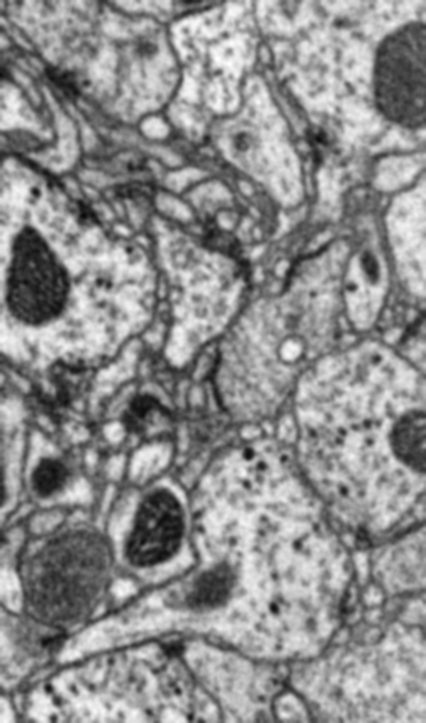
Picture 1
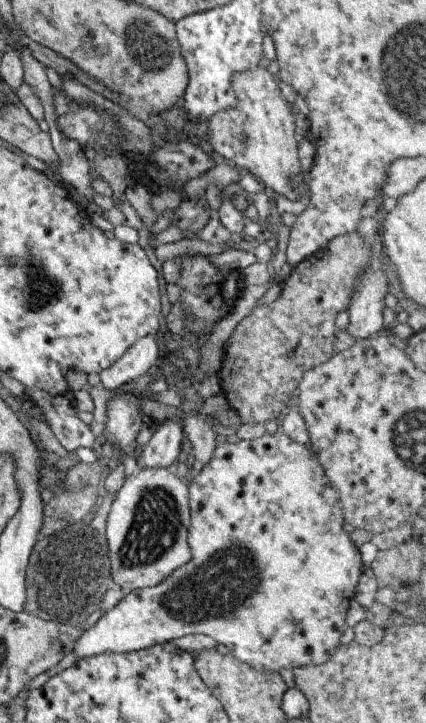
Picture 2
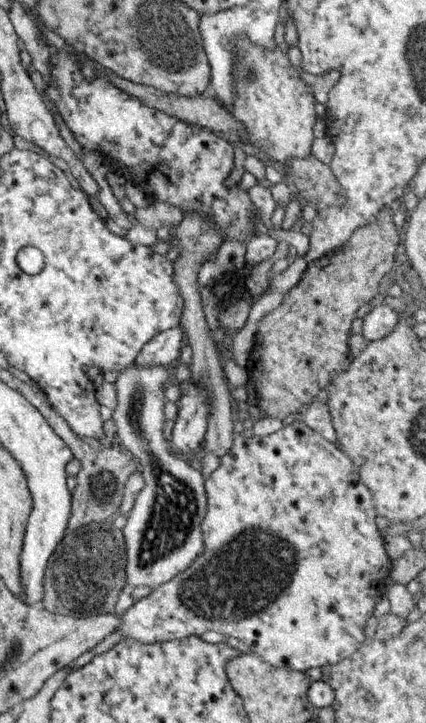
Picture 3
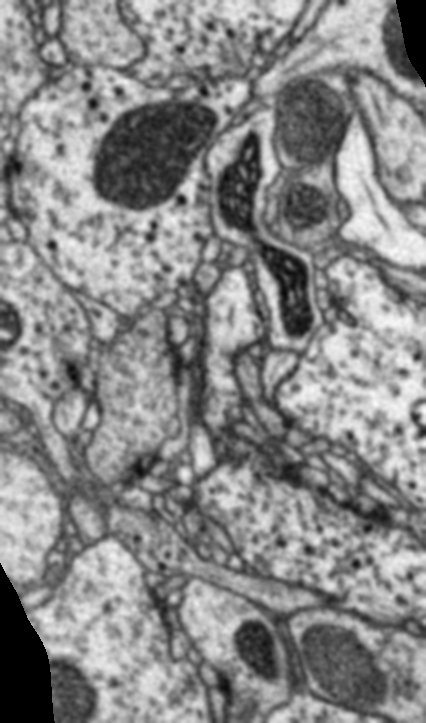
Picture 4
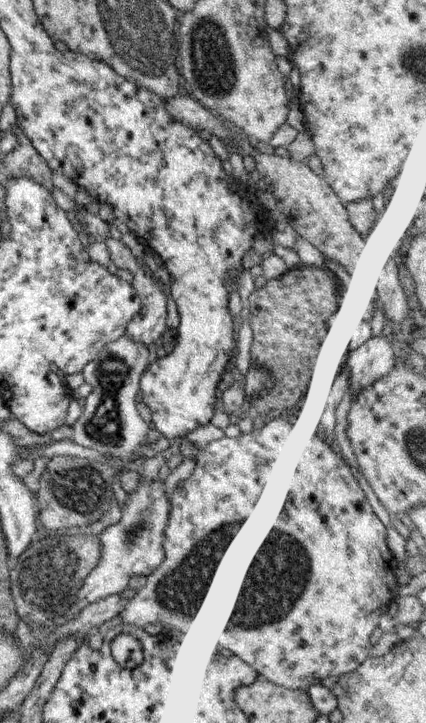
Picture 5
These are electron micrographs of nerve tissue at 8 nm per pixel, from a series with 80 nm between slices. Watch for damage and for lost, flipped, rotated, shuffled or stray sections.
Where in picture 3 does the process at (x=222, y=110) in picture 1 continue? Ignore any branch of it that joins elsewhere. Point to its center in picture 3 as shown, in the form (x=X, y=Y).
(x=258, y=19)

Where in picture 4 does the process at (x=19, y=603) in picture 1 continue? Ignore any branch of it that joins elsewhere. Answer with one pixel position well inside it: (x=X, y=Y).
(x=378, y=223)

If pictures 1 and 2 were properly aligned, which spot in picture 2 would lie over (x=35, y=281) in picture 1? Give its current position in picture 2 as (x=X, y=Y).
(x=35, y=281)

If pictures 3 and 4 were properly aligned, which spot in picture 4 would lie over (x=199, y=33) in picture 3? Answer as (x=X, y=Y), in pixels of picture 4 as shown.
(x=310, y=672)

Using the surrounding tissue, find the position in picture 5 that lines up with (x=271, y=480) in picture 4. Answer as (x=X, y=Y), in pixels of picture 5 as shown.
(x=166, y=227)

